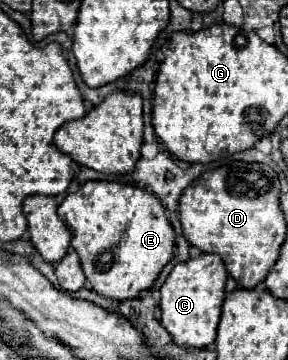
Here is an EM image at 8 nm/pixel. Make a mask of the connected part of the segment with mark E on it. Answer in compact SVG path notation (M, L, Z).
M86 181L76 193L68 193L58 205L58 217L66 223L72 235L72 247L80 257L84 275L94 291L104 297L124 301L138 297L140 291L150 289L162 267L172 259L174 229L164 215L162 203L136 185L124 185L114 181Z

